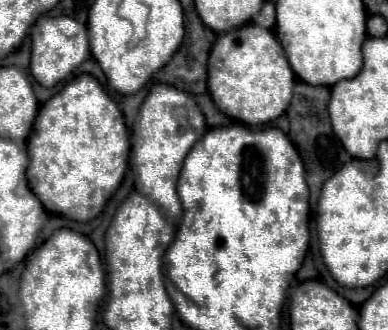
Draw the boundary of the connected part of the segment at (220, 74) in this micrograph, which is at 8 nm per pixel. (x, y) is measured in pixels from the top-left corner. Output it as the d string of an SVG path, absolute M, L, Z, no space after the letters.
M244 25L222 35L208 57L208 91L216 107L248 125L262 125L286 113L294 73L276 37L258 25Z

